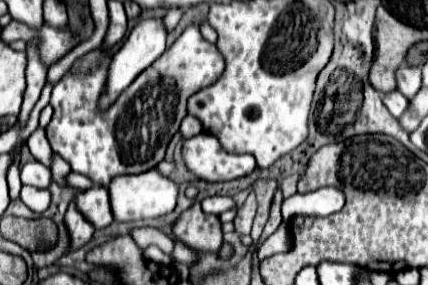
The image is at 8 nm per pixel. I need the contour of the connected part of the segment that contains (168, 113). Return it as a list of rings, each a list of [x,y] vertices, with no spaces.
[[[201,24],[187,26],[179,40],[105,110],[101,110],[99,102],[105,94],[111,52],[105,52],[89,72],[67,72],[51,94],[53,118],[47,126],[47,140],[53,152],[67,160],[73,172],[91,178],[93,184],[103,188],[115,176],[141,174],[155,168],[165,158],[167,144],[187,116],[189,96],[217,82],[225,68],[217,46],[201,36]]]

